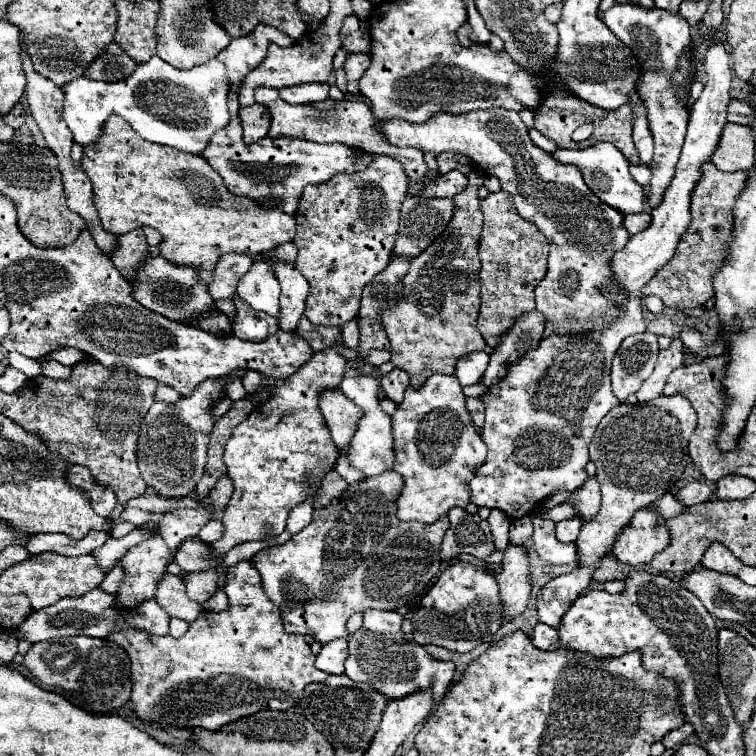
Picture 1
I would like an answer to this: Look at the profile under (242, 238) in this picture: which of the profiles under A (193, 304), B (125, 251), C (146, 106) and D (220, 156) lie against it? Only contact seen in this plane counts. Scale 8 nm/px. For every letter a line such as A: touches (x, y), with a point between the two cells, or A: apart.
A: touches (184, 265)
B: touches (130, 230)
C: touches (166, 145)
D: touches (224, 181)

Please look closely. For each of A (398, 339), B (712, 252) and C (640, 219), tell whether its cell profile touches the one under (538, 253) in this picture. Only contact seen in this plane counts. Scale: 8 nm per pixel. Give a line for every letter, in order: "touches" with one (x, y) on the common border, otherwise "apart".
A: touches (478, 275)
B: apart
C: apart

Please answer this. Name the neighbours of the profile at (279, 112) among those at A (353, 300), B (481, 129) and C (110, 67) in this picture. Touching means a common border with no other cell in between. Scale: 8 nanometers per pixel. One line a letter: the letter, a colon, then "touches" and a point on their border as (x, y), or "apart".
A: touches (396, 160)
B: touches (395, 145)
C: apart

